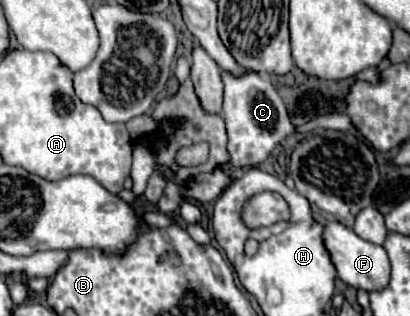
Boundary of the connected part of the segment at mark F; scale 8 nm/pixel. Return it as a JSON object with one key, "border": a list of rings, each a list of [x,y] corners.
{"border":[[[326,222],[324,244],[326,244],[328,252],[332,254],[332,262],[336,266],[338,278],[342,282],[346,282],[348,286],[352,286],[356,290],[362,288],[366,292],[378,292],[378,290],[384,290],[388,286],[390,262],[388,262],[388,254],[382,246],[362,240],[358,234],[354,234],[352,228],[346,228],[338,222]]]}

